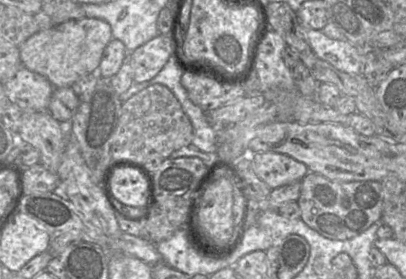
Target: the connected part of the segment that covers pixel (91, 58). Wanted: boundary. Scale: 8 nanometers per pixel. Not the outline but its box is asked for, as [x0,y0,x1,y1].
[19,18,113,88]

